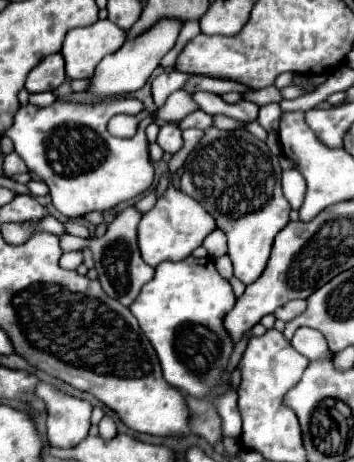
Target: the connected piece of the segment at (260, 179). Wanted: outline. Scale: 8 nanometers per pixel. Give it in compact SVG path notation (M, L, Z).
M212 126L186 158L180 176L180 190L198 200L214 216L216 228L228 236L234 276L246 286L264 272L274 236L290 220L290 204L282 194L280 174L278 158L270 154L266 142L246 130L222 132Z

